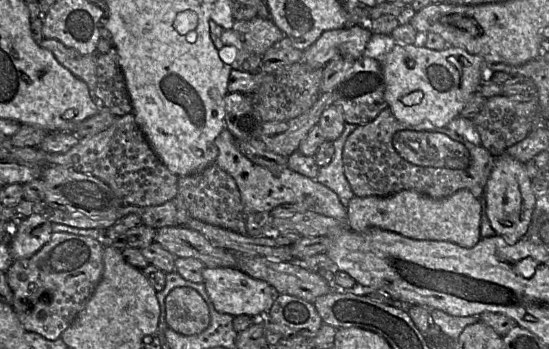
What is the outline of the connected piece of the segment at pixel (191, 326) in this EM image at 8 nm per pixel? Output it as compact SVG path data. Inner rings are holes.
M176 287L165 298L165 321L177 333L201 333L210 324L209 306L196 290Z

